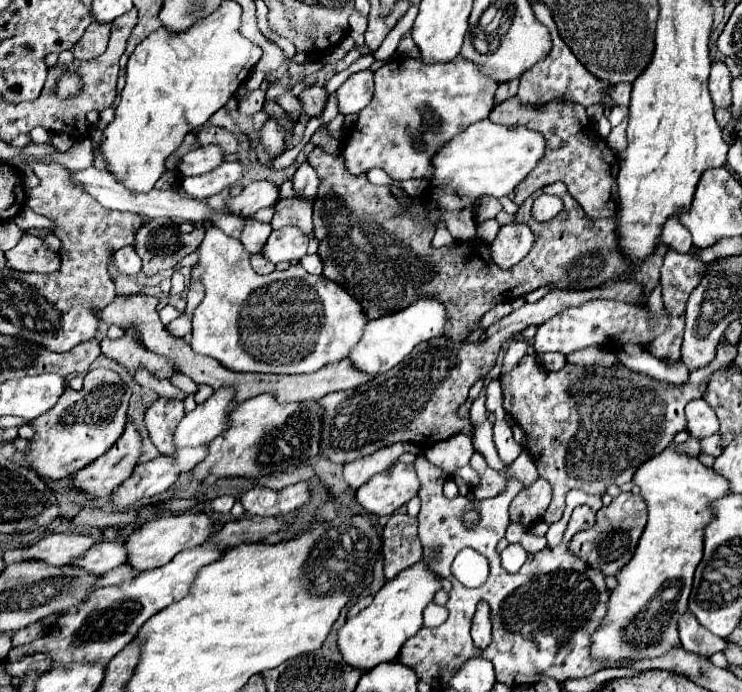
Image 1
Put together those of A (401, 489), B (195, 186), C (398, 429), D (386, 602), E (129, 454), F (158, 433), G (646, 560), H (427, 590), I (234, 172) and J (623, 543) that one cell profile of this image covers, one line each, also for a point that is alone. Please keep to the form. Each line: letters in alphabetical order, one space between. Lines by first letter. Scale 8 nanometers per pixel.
A
B I
C
D H
E
F
G
J

